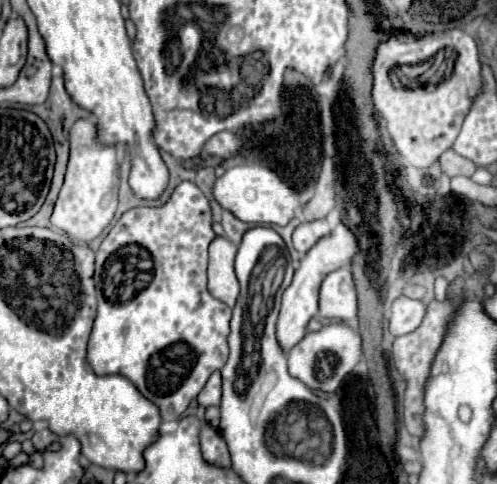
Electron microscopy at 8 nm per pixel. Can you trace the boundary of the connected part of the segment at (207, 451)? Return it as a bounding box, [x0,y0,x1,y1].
[199,424,231,468]

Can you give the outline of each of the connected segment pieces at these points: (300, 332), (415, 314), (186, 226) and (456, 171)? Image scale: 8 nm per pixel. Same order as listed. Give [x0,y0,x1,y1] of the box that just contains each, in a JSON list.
[[277,224,359,352],[389,296,427,336],[87,182,231,420],[439,150,475,176]]

